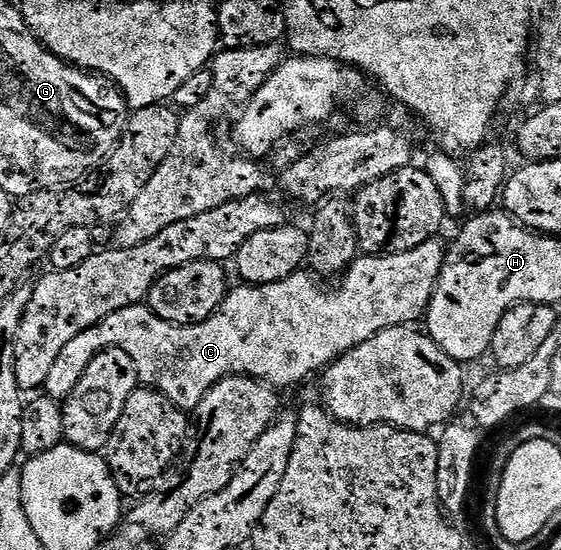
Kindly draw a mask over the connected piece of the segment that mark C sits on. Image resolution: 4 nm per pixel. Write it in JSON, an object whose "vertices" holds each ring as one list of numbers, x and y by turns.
{"vertices":[[435,237,424,241,424,245,416,245,416,249,395,255,363,254,342,272,335,287,321,287,318,284,321,282,310,273,290,275,284,281,275,283,238,285,235,291,233,288,227,294,215,315,202,323,193,323,187,327,177,327,175,323,156,317,146,305,125,307,101,319,92,329,84,329,80,337,72,337,72,341,68,341,64,349,60,349,60,357,56,357,56,361,52,361,52,369,48,369,45,394,51,399,65,401,80,381,84,369,88,369,94,356,103,347,124,349,124,353,128,353,128,357,132,357,136,365,139,380,147,388,168,397,168,401,187,413,197,409,203,397,228,375,247,375,250,379,269,383,275,389,290,387,309,375,317,376,335,359,339,359,353,347,359,347,374,335,379,335,384,329,417,324,417,319,419,322,425,316,446,260,448,247,440,240,441,238]]}

